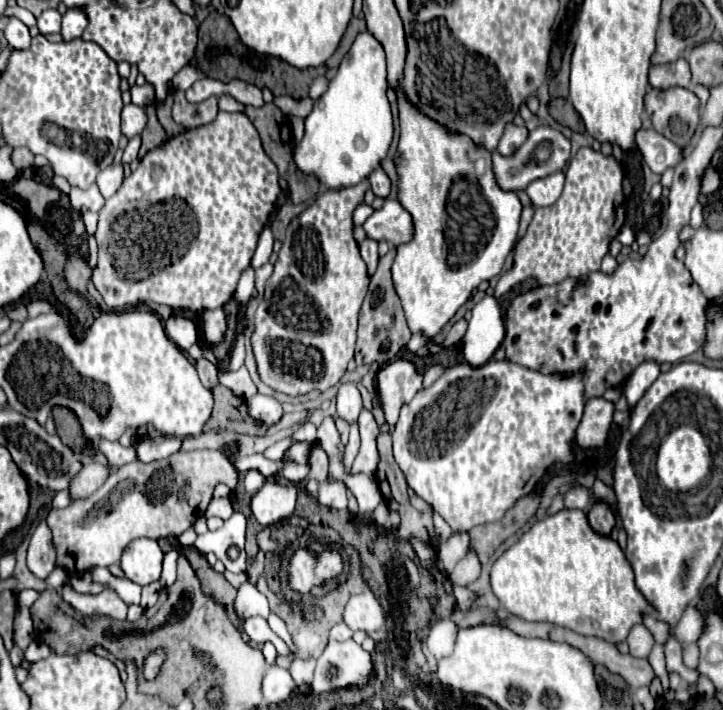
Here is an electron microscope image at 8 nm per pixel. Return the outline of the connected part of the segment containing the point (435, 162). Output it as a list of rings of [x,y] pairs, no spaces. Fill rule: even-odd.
[[[404,95],[398,97],[400,109],[400,143],[398,143],[398,175],[400,175],[400,193],[398,201],[414,219],[414,239],[398,247],[392,279],[396,291],[402,299],[402,307],[406,313],[406,323],[412,333],[422,333],[432,339],[438,335],[444,325],[456,315],[456,311],[470,299],[472,291],[486,279],[496,277],[506,257],[512,251],[514,239],[518,235],[518,221],[522,213],[522,205],[512,191],[502,191],[492,175],[490,153],[484,147],[472,143],[470,137],[450,133],[436,121],[422,115]],[[466,179],[472,185],[472,201],[456,201],[450,205],[450,187],[454,181]]]

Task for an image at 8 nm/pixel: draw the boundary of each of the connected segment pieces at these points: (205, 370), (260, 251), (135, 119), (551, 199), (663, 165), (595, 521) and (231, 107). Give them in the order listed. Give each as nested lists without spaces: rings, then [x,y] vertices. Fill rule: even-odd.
[[[198,359],[196,361],[196,369],[198,369],[198,375],[202,379],[202,383],[208,387],[208,389],[214,389],[218,385],[218,369],[216,365],[212,365],[208,359]]]
[[[266,225],[260,233],[260,239],[258,239],[258,247],[256,247],[256,253],[252,257],[252,267],[258,269],[262,267],[264,263],[268,263],[270,255],[272,255],[272,243],[274,243],[274,237],[272,237],[272,231],[270,227]]]
[[[134,103],[124,105],[124,109],[122,109],[122,127],[120,127],[122,135],[126,135],[128,139],[132,139],[132,137],[136,137],[136,135],[142,133],[144,125],[146,125],[146,113],[144,113],[144,109],[138,107],[138,105],[134,105]]]
[[[552,173],[548,177],[532,181],[526,193],[534,207],[548,207],[556,203],[556,199],[562,193],[562,187],[564,187],[564,173]]]
[[[640,129],[636,133],[636,143],[638,149],[646,155],[646,165],[656,175],[662,175],[668,167],[676,167],[682,161],[682,149],[654,129]]]
[[[594,503],[592,509],[588,511],[588,521],[590,521],[592,529],[600,535],[608,535],[612,531],[612,527],[616,525],[614,513],[606,503]]]
[[[220,95],[220,97],[218,97],[218,107],[220,107],[220,111],[228,111],[228,113],[244,111],[244,105],[238,103],[232,95]]]

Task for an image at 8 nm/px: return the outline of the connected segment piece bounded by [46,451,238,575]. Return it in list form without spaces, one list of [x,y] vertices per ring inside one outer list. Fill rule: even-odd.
[[[180,451],[176,455],[168,457],[168,467],[162,467],[158,461],[156,463],[128,463],[110,473],[106,483],[92,493],[86,499],[74,501],[70,507],[64,509],[52,509],[48,515],[48,527],[54,535],[54,547],[56,547],[56,567],[62,567],[68,575],[84,573],[90,571],[92,567],[108,567],[120,561],[120,555],[124,553],[124,547],[128,547],[130,541],[138,537],[150,537],[150,539],[160,539],[160,537],[178,537],[184,533],[192,523],[204,515],[214,487],[218,483],[228,483],[230,489],[236,487],[238,483],[238,473],[230,459],[220,453],[220,451]]]

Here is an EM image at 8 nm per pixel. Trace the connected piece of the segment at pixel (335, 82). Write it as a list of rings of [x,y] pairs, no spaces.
[[[370,31],[358,33],[350,51],[344,55],[336,75],[328,81],[328,89],[322,97],[314,101],[312,111],[304,119],[304,137],[294,149],[294,163],[304,175],[314,175],[322,187],[326,189],[342,189],[354,187],[362,179],[366,179],[380,161],[386,157],[390,143],[392,143],[392,111],[386,97],[388,83],[386,83],[386,55],[376,37]]]

